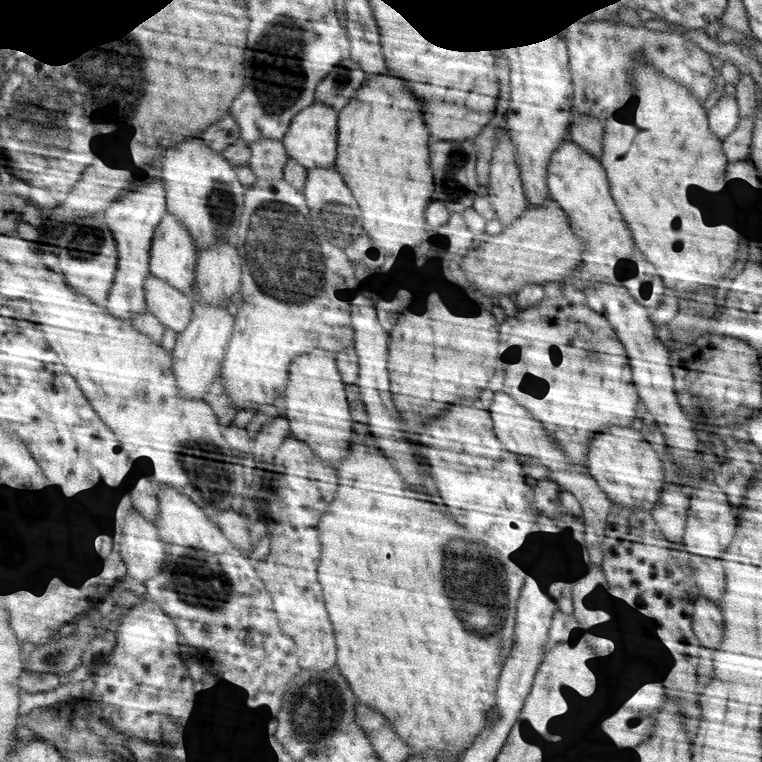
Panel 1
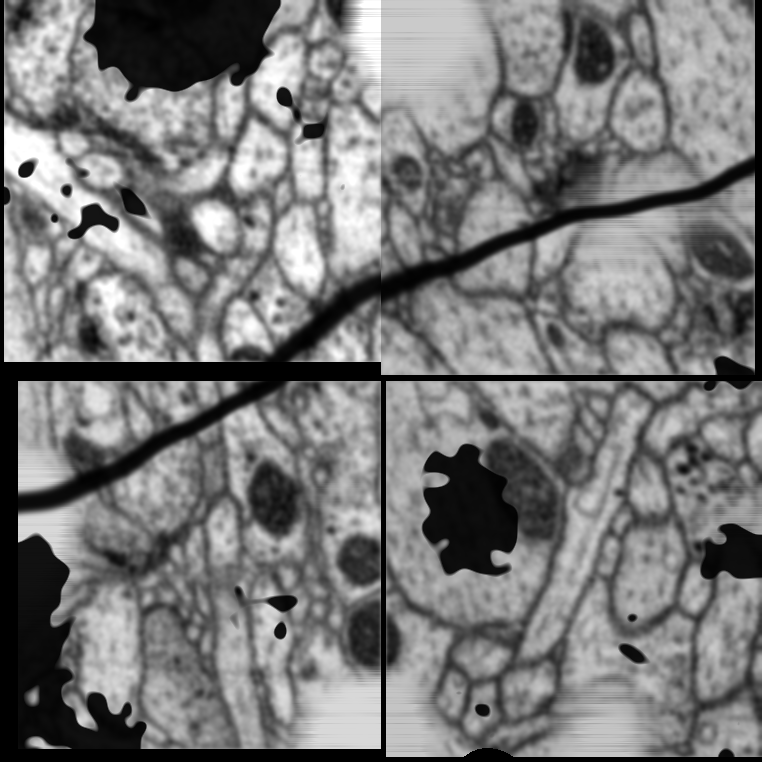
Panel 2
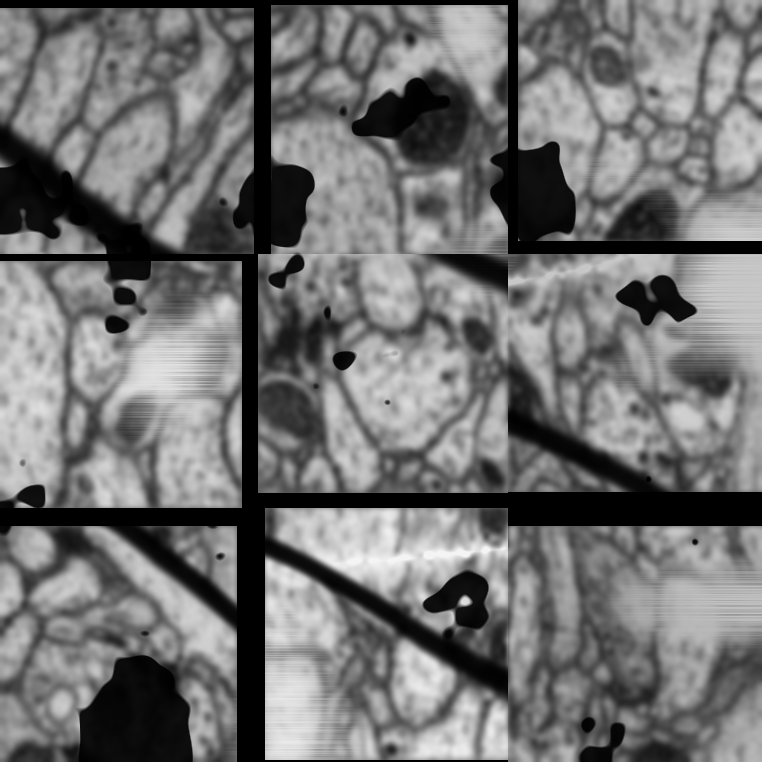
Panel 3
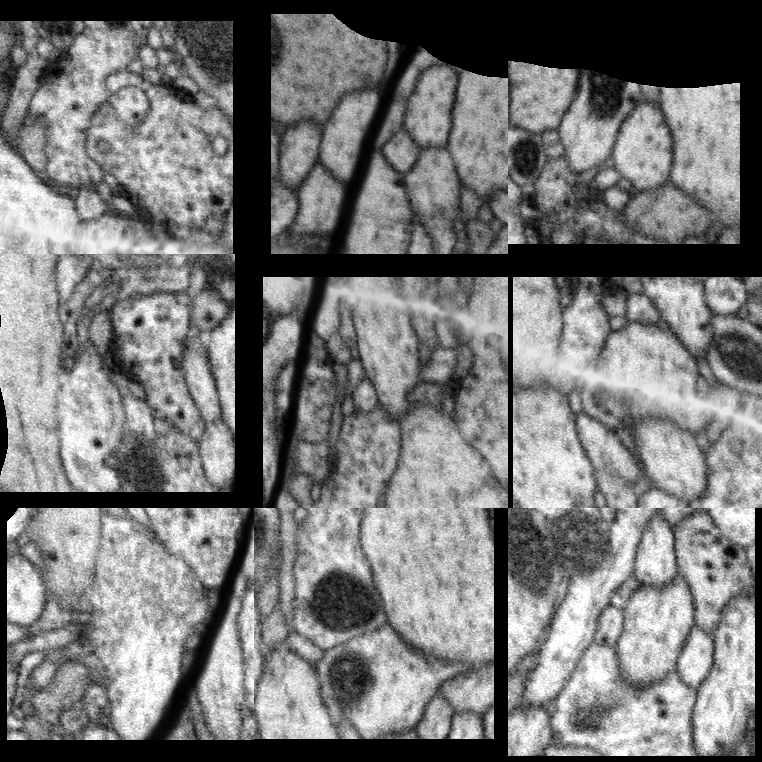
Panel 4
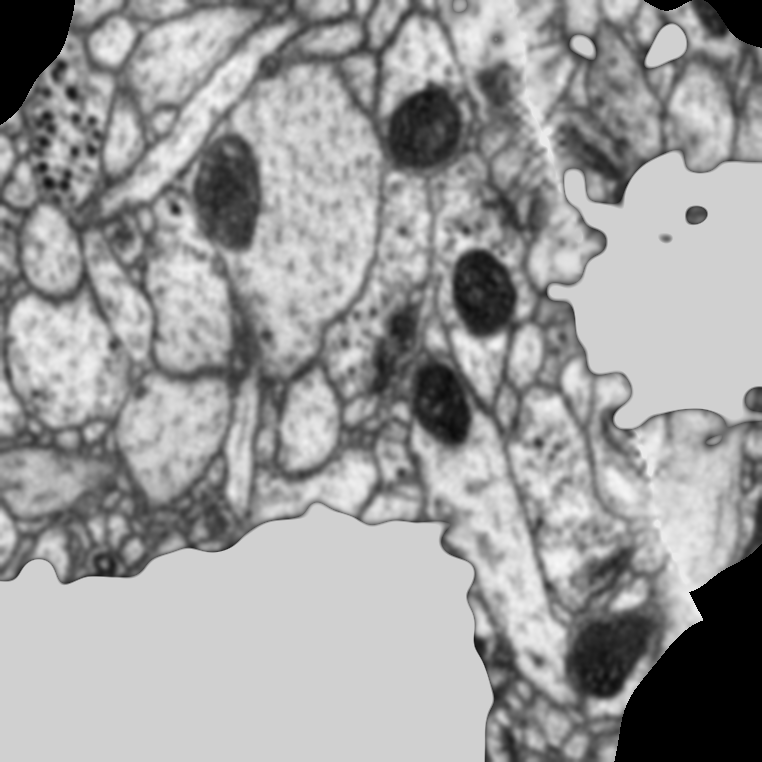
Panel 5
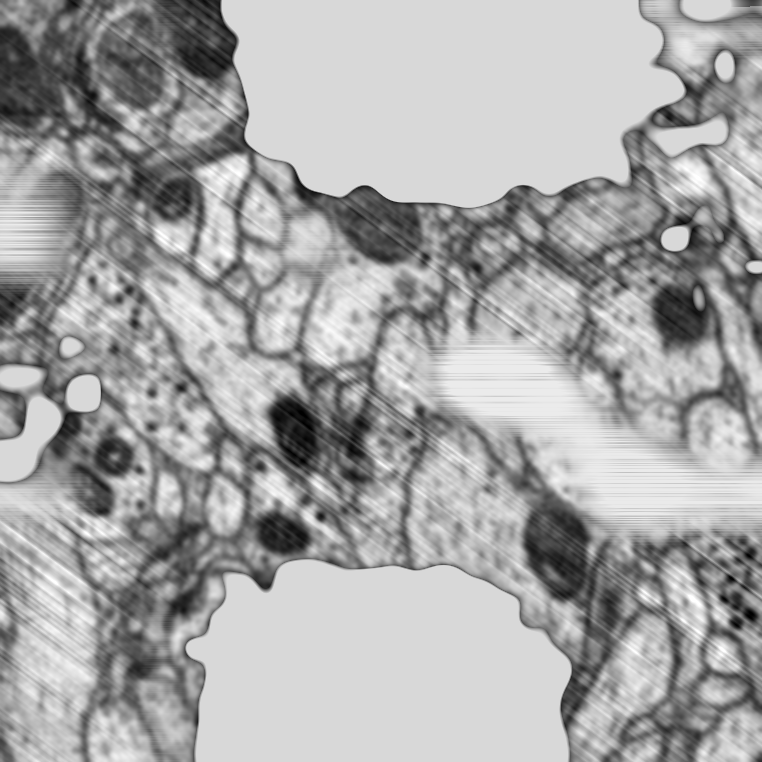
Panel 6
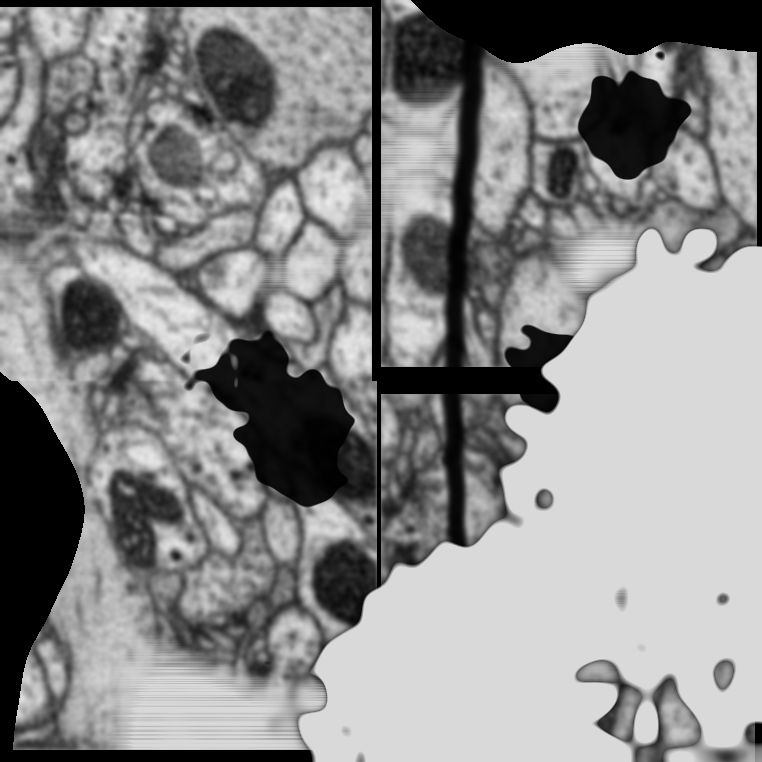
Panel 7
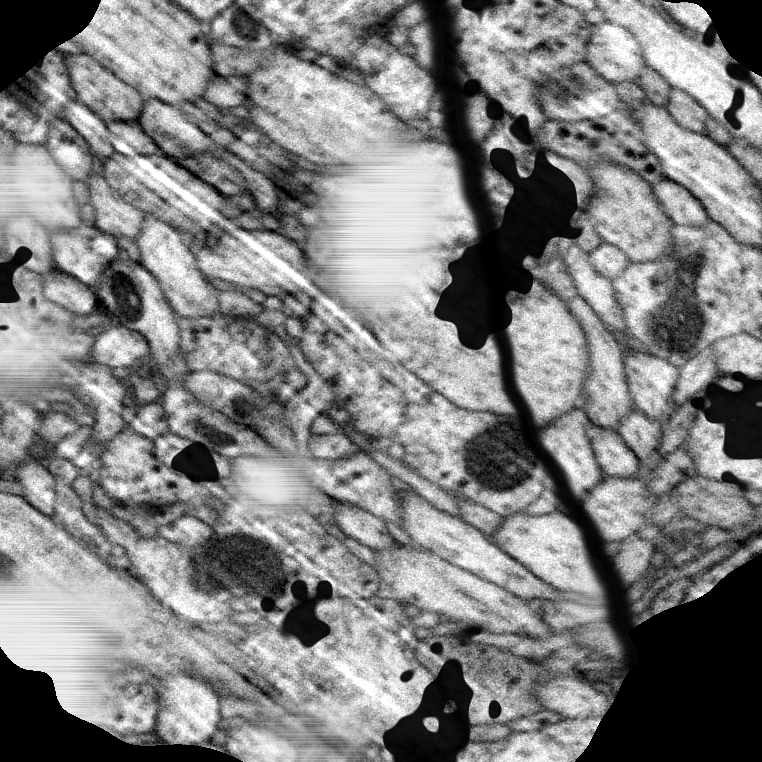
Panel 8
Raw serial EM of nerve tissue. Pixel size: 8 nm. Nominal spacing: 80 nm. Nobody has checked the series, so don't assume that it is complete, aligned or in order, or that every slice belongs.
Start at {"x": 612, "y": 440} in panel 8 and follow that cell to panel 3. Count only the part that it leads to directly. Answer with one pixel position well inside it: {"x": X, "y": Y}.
{"x": 359, "y": 53}

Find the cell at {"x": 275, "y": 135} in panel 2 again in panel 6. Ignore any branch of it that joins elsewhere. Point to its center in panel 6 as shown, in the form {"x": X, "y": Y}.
{"x": 261, "y": 217}

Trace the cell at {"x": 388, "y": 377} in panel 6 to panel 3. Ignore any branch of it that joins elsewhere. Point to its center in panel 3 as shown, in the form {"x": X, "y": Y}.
{"x": 424, "y": 681}

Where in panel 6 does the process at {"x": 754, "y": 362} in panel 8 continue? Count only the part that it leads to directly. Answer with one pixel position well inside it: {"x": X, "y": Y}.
{"x": 641, "y": 757}

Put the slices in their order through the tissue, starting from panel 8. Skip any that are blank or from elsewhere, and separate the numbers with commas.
8, 4, 2, 3, 7, 5, 1, 6

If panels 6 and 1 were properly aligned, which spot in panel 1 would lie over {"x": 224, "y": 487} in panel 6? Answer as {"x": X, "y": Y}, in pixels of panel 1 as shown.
{"x": 139, "y": 536}

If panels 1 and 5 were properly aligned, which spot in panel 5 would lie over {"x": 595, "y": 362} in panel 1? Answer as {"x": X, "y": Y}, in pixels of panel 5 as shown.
{"x": 37, "y": 351}

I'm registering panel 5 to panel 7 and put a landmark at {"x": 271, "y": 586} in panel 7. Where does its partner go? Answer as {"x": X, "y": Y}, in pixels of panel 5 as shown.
{"x": 552, "y": 321}

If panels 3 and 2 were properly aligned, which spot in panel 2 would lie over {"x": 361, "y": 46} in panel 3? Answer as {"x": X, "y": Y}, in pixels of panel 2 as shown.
{"x": 450, "y": 710}

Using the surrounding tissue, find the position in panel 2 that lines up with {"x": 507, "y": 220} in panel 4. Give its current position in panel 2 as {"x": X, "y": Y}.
{"x": 475, "y": 167}

